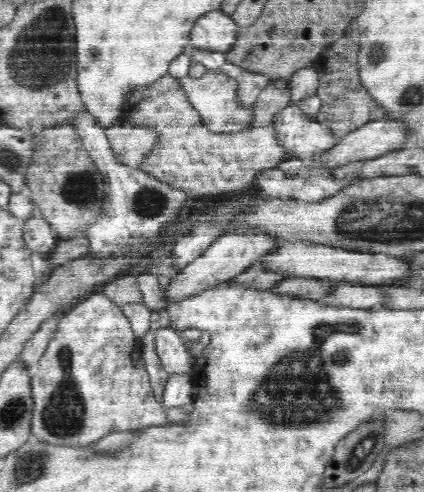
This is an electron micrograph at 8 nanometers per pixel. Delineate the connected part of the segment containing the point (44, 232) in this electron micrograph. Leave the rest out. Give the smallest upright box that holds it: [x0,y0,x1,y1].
[22,209,60,258]

